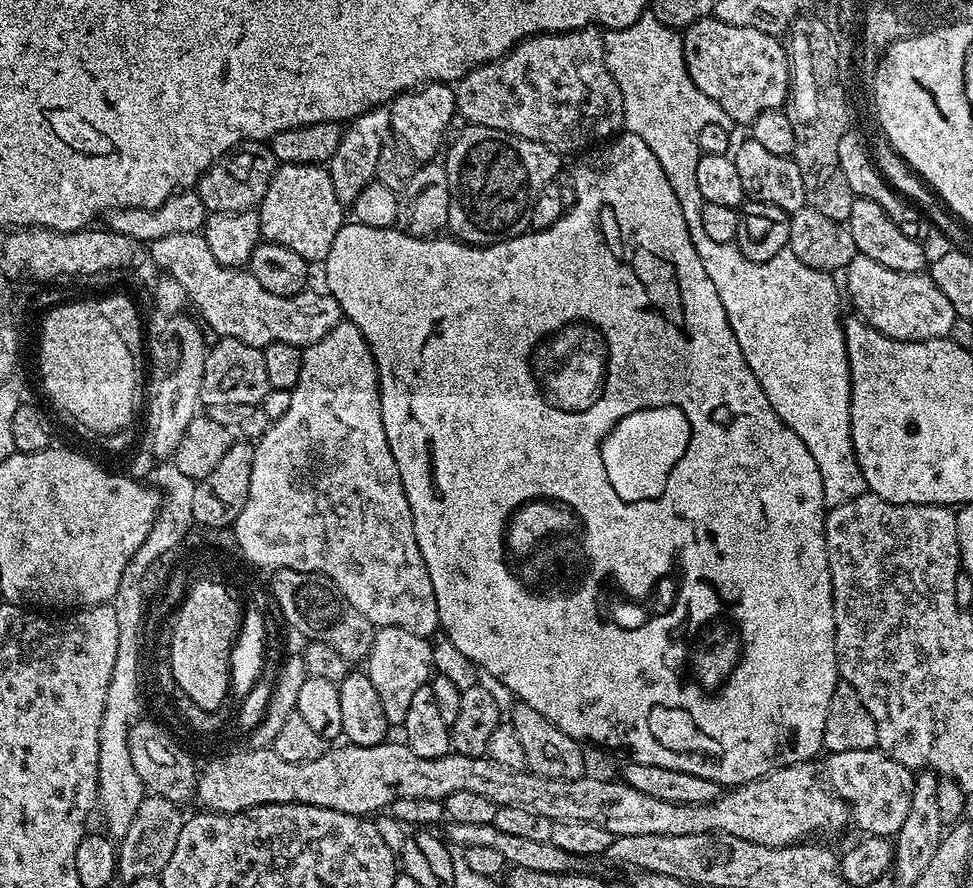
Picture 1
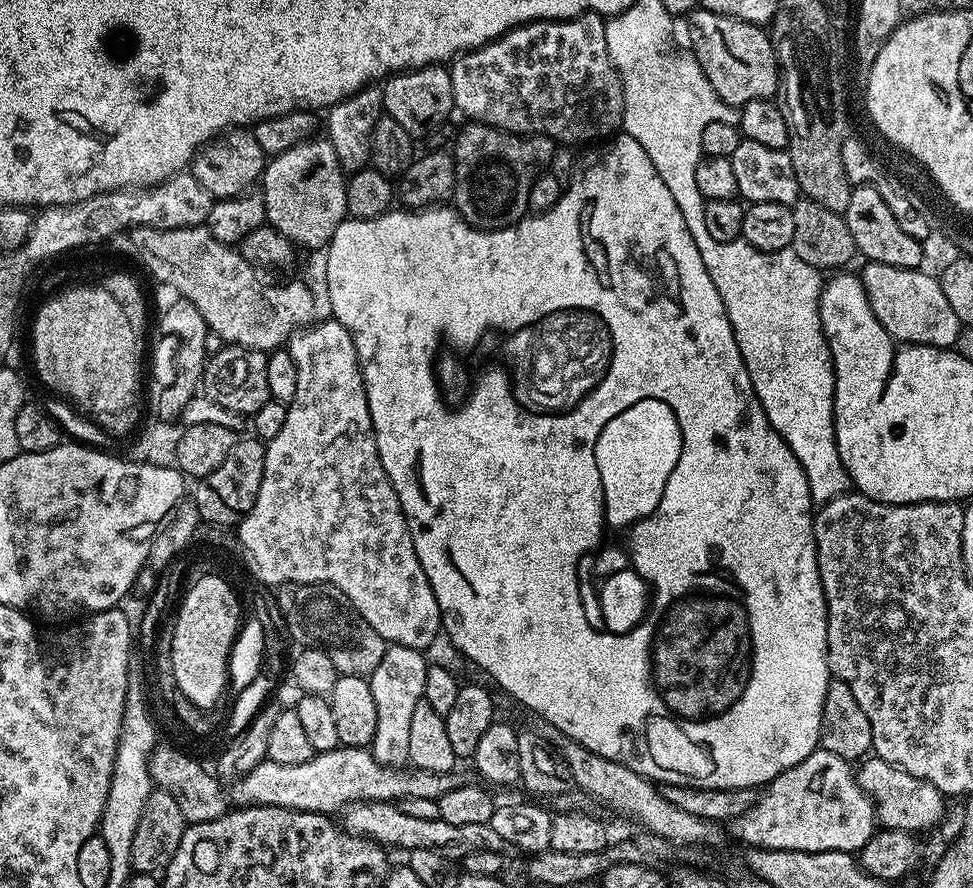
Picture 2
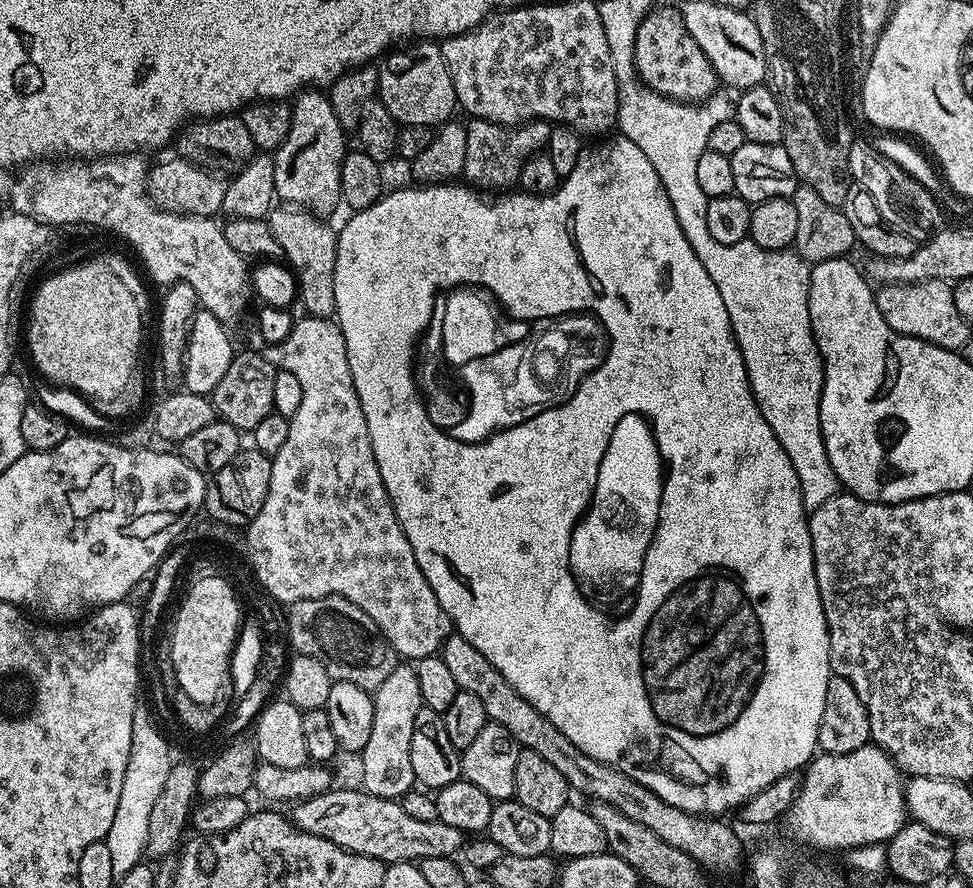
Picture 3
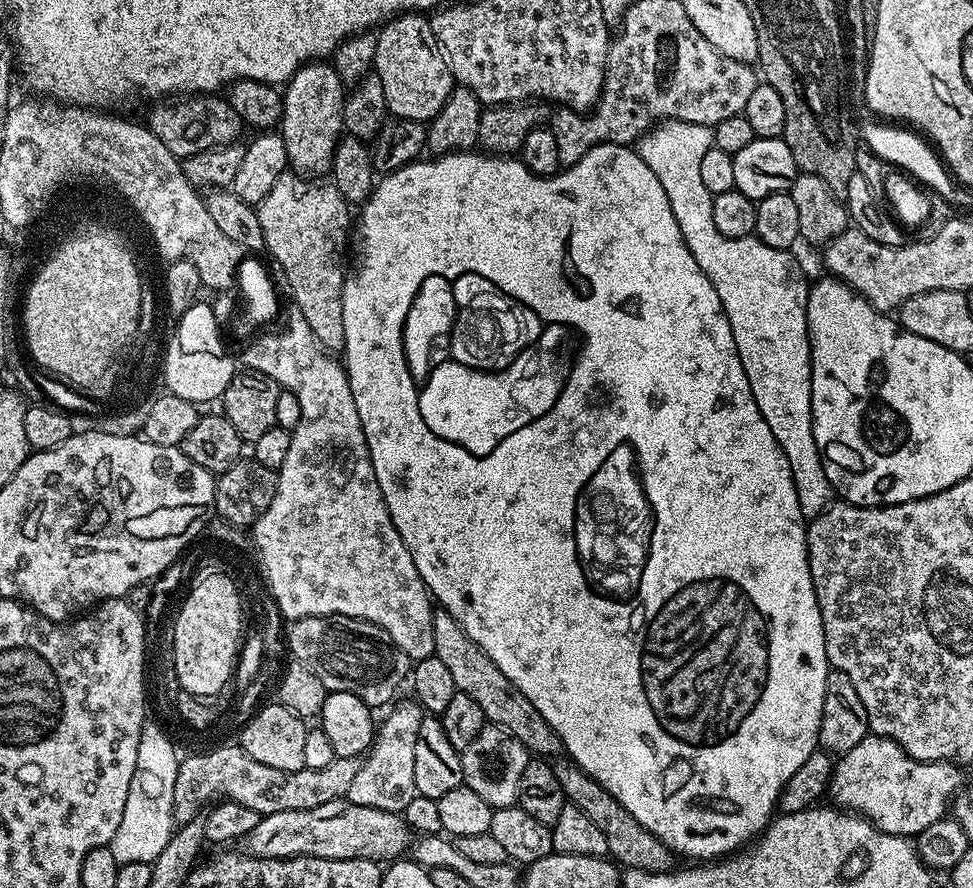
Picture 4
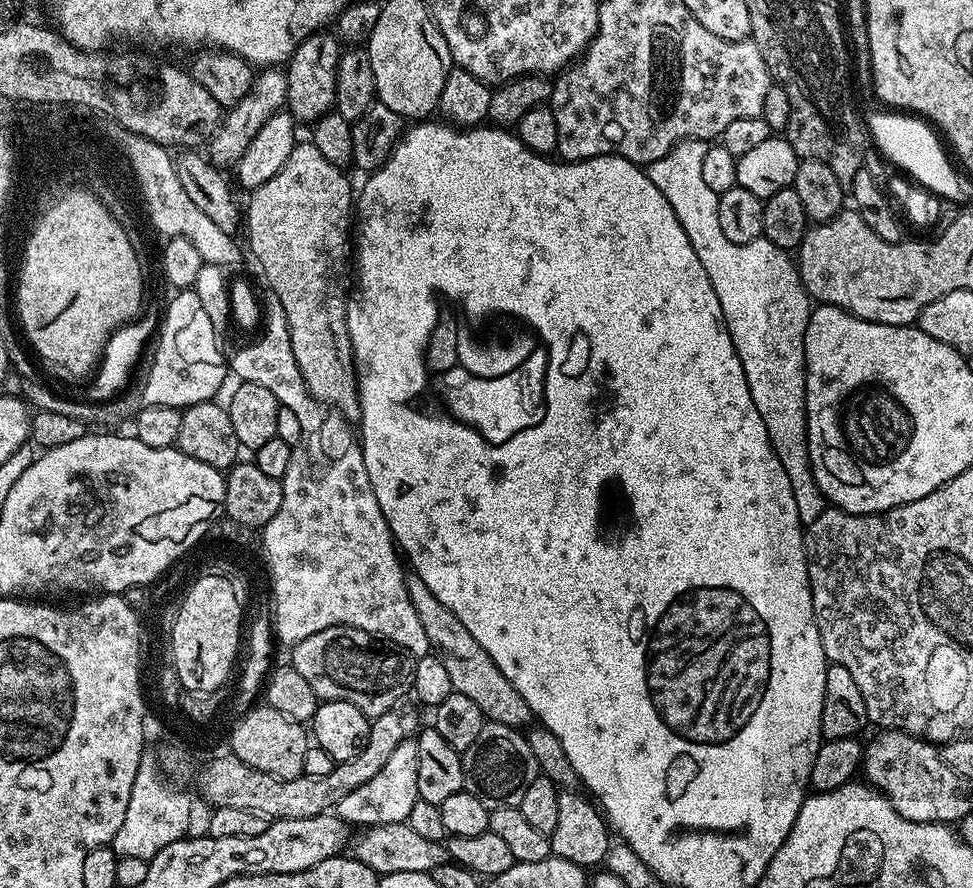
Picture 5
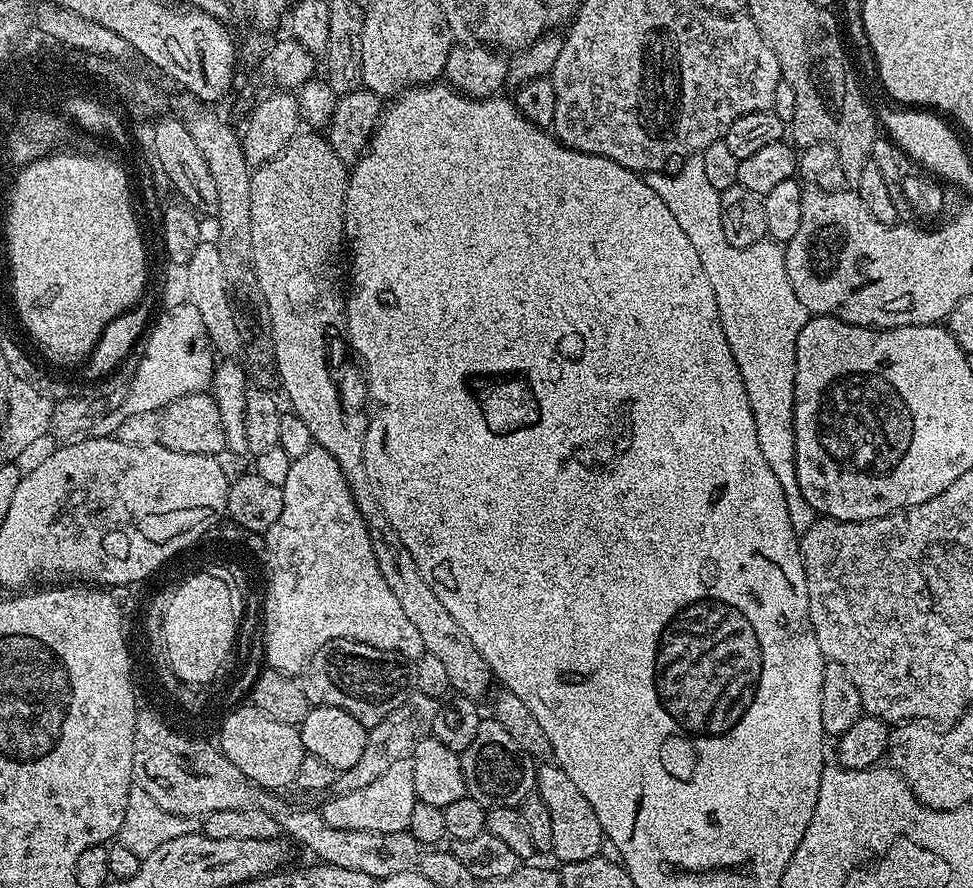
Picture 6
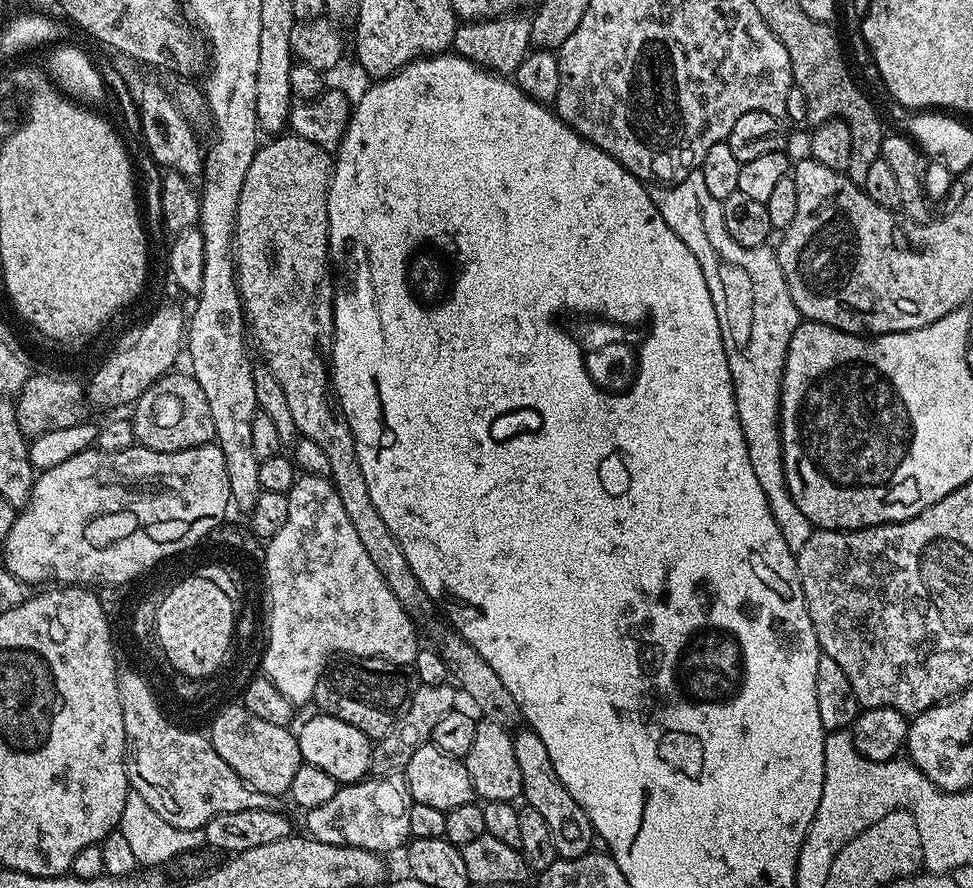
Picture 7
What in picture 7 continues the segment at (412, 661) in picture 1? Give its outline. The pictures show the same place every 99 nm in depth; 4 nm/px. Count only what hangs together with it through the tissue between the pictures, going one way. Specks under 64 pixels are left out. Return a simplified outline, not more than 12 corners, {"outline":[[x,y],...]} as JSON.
{"outline":[[403,775],[337,787],[307,809],[318,842],[389,854],[409,843]]}

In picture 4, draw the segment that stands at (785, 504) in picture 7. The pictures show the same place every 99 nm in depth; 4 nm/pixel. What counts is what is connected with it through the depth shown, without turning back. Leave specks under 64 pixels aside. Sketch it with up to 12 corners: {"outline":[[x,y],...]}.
{"outline":[[709,125],[638,141],[718,290],[805,518],[834,493],[812,425],[810,280],[791,251],[718,234]]}

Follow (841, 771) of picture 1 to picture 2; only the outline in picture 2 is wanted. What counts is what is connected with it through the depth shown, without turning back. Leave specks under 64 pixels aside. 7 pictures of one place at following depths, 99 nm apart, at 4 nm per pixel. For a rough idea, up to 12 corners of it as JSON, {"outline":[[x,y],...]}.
{"outline":[[879,758],[856,772],[883,827],[918,834],[946,797]]}

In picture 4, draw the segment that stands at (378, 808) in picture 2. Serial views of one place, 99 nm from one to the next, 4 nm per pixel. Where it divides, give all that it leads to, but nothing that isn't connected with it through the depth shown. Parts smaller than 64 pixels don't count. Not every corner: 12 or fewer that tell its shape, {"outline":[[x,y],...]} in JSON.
{"outline":[[349,800],[261,816],[247,855],[392,862],[403,815]]}

